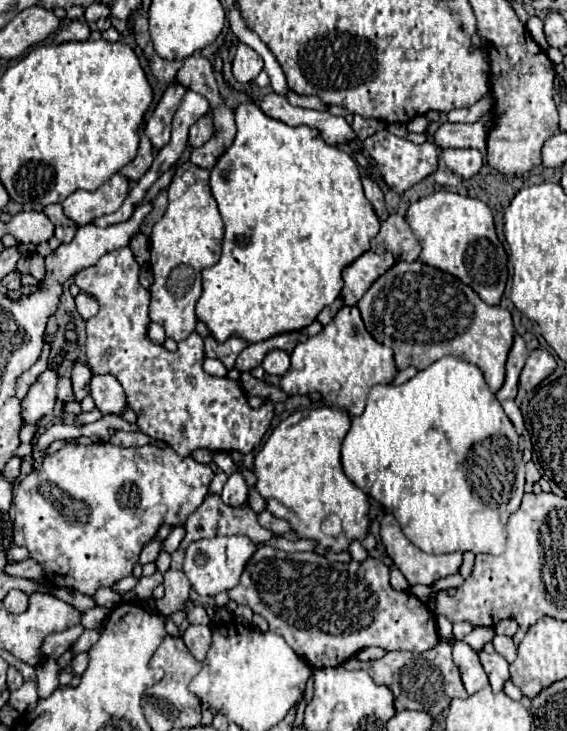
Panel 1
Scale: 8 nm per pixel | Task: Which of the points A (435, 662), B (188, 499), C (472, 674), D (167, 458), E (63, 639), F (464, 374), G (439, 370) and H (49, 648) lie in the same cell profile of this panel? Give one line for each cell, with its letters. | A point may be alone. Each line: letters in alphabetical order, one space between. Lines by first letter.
A
B D
C
E H
F G

